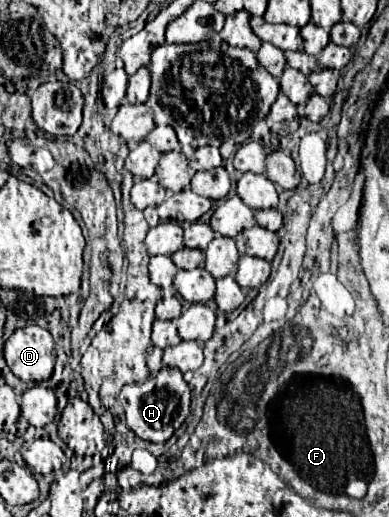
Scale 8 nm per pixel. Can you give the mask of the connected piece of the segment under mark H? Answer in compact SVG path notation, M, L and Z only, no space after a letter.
M162 367L160 373L152 381L154 381L154 389L150 393L148 393L148 383L124 385L122 397L126 399L126 407L123 407L118 397L118 402L108 408L111 413L126 411L126 423L140 439L146 439L152 443L164 443L174 435L174 431L184 423L184 419L190 413L190 389L186 381L182 379L180 369L176 367Z

